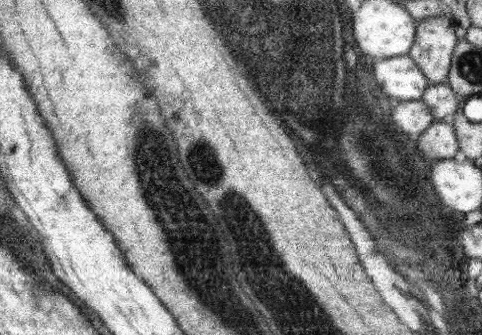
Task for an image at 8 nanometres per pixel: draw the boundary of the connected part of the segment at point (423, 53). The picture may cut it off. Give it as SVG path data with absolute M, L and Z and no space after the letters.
M430 17L416 22L416 34L408 55L417 63L429 85L446 84L454 42L454 24L449 18Z

